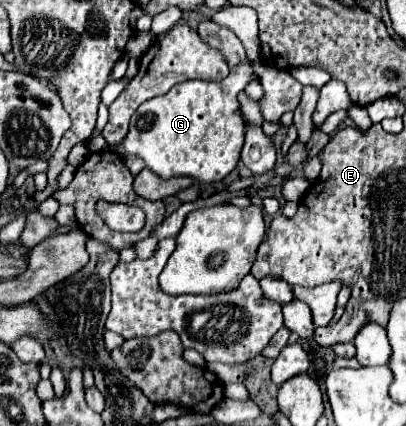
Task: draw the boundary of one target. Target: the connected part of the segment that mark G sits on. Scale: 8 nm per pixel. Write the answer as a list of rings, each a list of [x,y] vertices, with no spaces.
[[[244,61],[232,71],[225,79],[214,81],[184,81],[172,87],[166,95],[154,97],[142,103],[130,121],[130,133],[126,135],[120,153],[132,153],[162,179],[170,177],[192,177],[200,183],[216,183],[222,181],[240,161],[240,147],[244,143],[244,121],[240,115],[240,105],[236,95],[242,92],[251,80],[251,68]]]

